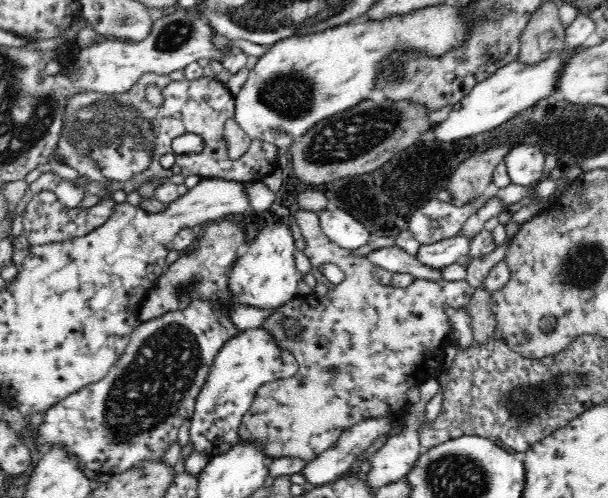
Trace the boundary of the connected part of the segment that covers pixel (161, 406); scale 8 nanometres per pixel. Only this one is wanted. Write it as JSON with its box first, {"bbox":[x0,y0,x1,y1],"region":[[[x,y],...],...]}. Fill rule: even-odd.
{"bbox":[32,298,240,475],"region":[[[192,298],[190,304],[183,309],[164,313],[163,315],[157,316],[155,319],[147,320],[146,322],[140,321],[140,324],[133,328],[125,351],[118,359],[116,359],[114,366],[110,368],[108,374],[104,376],[104,378],[97,380],[95,383],[83,386],[82,390],[73,392],[67,397],[64,397],[64,400],[61,400],[58,404],[50,407],[44,415],[42,424],[38,426],[32,438],[37,438],[37,442],[42,449],[51,446],[52,443],[62,443],[66,449],[72,451],[72,453],[80,459],[80,462],[84,463],[86,468],[95,470],[99,474],[114,475],[130,468],[132,465],[138,463],[139,460],[152,460],[157,457],[162,457],[169,446],[174,444],[174,441],[178,438],[178,428],[191,420],[194,414],[196,399],[200,394],[200,390],[204,388],[208,376],[210,376],[210,371],[212,370],[212,364],[214,364],[216,355],[228,340],[238,336],[240,333],[240,329],[238,329],[238,327],[234,325],[234,322],[232,322],[232,319],[230,319],[229,309],[218,302],[213,302],[210,299],[204,298]]]}

